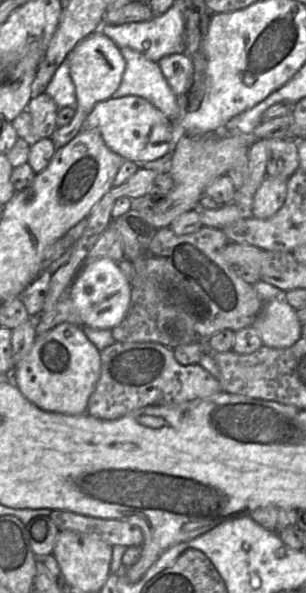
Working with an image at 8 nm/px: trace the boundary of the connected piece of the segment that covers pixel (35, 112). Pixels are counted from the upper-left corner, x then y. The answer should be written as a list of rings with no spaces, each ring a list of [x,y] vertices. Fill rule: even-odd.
[[[46,92],[41,93],[32,97],[27,109],[32,118],[32,130],[29,140],[26,141],[32,145],[40,139],[51,137],[56,129],[59,110],[53,99]]]

